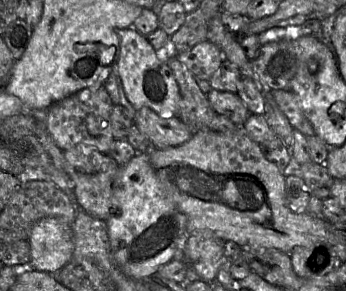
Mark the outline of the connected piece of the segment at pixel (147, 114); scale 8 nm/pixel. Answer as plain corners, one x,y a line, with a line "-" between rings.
149,107
136,110
134,124
148,138
150,147
168,148
181,145
192,135
191,130
177,116
161,116

